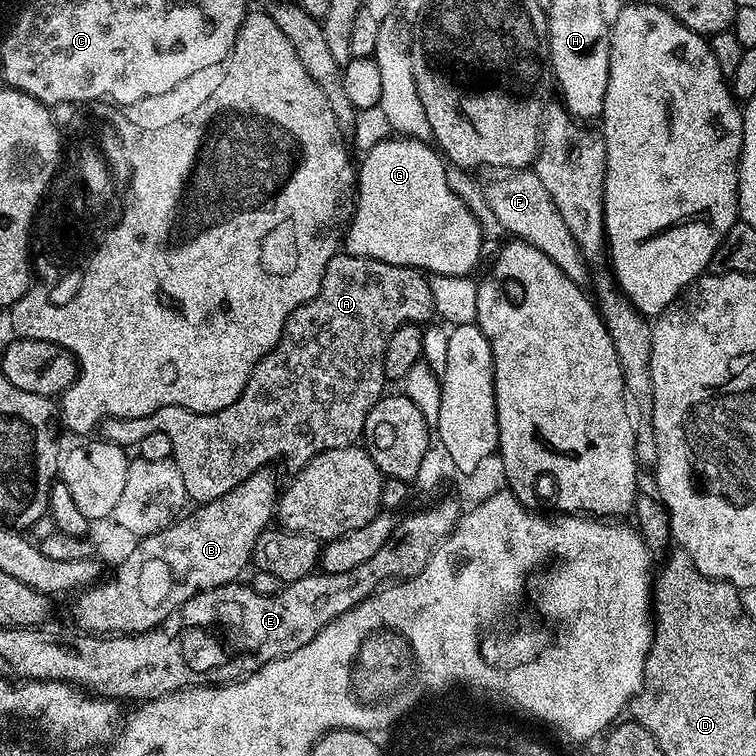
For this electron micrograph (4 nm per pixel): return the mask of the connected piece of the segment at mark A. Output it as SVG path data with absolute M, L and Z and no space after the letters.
M347 250L341 251L330 258L318 294L290 314L278 342L262 357L258 366L254 366L242 394L233 404L217 412L163 408L142 418L103 420L98 429L99 439L132 450L151 432L169 436L171 460L178 466L182 482L186 482L188 500L197 505L222 498L222 494L234 490L234 486L250 478L250 474L259 468L275 465L275 460L284 460L286 467L299 470L326 450L353 447L363 437L364 423L370 410L386 392L384 355L390 334L403 324L424 326L428 319L433 319L428 283L429 277L415 268L394 266L374 258L354 256Z

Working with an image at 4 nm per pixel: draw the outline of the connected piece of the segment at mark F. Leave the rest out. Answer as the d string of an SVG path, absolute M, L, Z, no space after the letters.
M516 170L507 176L509 178L494 180L483 187L485 201L492 208L505 233L515 239L524 240L546 254L571 281L583 285L588 270L587 261L582 256L580 247L574 242L570 230L567 230L562 216L558 214L550 194L546 193L541 179L532 170Z

